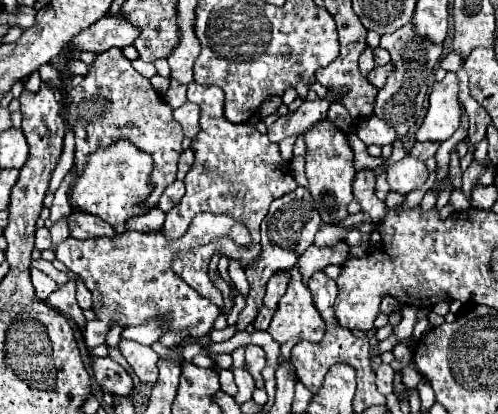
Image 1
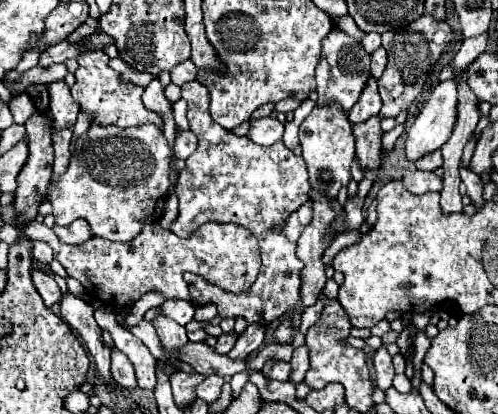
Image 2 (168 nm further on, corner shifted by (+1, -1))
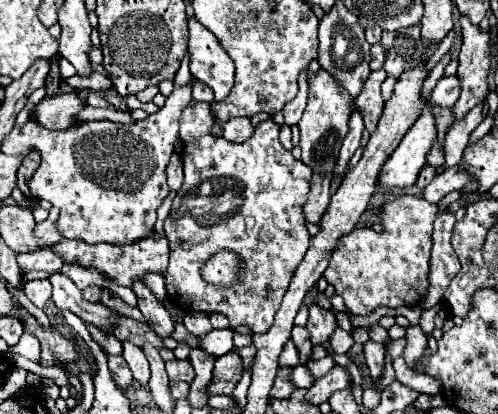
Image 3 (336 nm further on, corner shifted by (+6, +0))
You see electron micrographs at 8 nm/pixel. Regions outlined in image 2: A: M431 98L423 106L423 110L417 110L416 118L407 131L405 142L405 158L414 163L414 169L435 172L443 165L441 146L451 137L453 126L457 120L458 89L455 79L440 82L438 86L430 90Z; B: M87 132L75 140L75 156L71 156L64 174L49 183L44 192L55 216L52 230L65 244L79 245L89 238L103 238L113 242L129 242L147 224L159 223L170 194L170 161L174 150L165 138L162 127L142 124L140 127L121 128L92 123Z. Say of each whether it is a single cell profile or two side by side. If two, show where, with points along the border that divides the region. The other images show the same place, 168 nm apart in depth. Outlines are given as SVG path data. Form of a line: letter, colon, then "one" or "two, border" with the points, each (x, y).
A: two, border (439, 150), (436, 149), (423, 155), (414, 163)
B: two, border (55, 223), (67, 225), (75, 219), (82, 218), (88, 224), (92, 236)

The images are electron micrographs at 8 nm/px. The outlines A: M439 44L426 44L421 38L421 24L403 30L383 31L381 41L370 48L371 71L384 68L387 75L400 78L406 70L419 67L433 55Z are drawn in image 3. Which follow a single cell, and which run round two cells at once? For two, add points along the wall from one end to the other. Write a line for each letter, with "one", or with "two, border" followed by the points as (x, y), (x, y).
A: two, border (379, 42), (384, 52), (383, 67)

